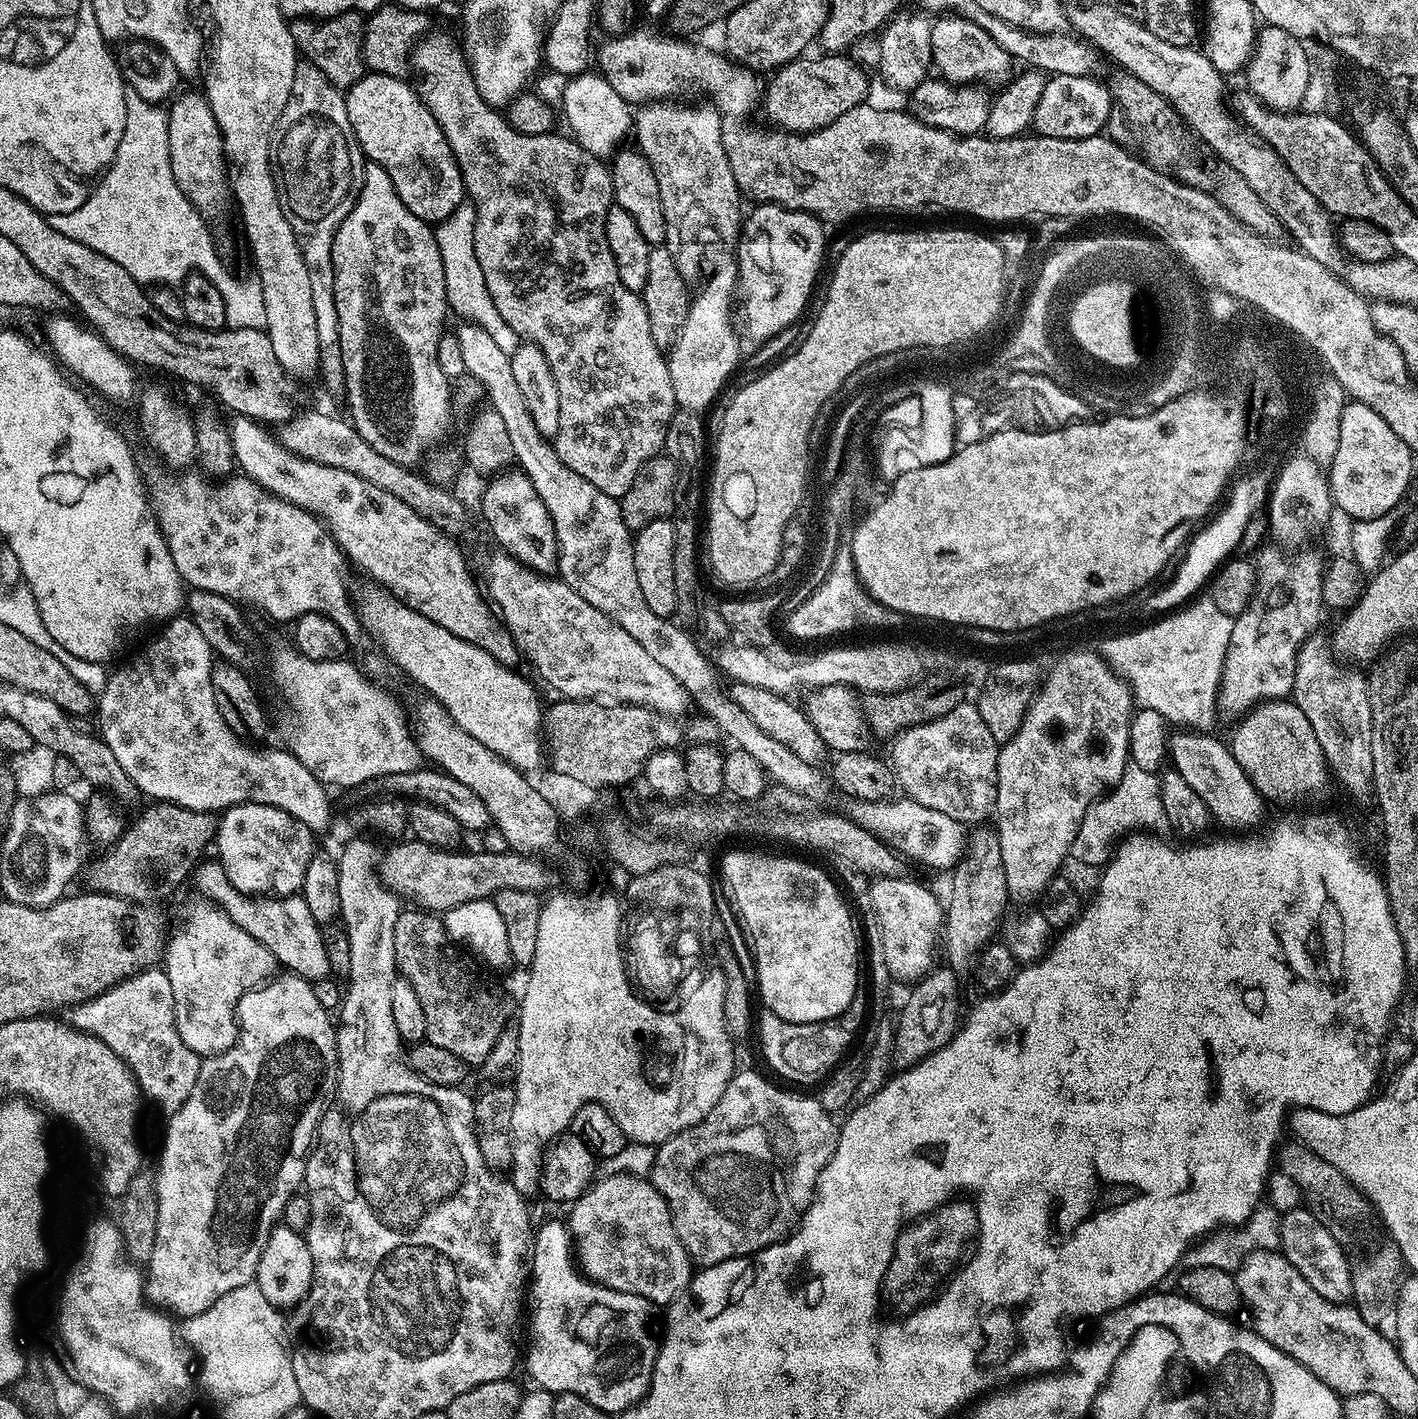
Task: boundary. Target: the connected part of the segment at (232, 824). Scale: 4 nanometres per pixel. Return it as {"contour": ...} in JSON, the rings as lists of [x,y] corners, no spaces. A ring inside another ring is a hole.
{"contour":[[[235,804],[219,817],[214,839],[215,855],[226,870],[226,878],[240,892],[249,894],[275,894],[277,897],[291,896],[304,887],[306,866],[317,851],[314,833],[302,822],[298,822],[283,807],[274,804]]]}

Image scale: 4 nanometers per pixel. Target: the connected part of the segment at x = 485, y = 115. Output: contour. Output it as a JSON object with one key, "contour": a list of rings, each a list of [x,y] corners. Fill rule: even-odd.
{"contour":[[[432,32],[416,41],[410,55],[410,68],[416,72],[414,87],[418,98],[434,114],[438,126],[442,126],[442,134],[446,134],[446,142],[450,142],[450,150],[460,167],[464,179],[464,190],[467,199],[474,206],[476,221],[474,222],[474,254],[482,266],[482,274],[486,278],[486,290],[490,290],[490,298],[494,298],[494,306],[498,306],[498,314],[506,318],[513,330],[527,341],[536,343],[546,354],[546,362],[550,362],[550,370],[554,374],[554,382],[558,382],[558,430],[554,437],[554,447],[558,458],[574,470],[574,474],[582,474],[586,482],[598,486],[602,494],[610,494],[617,498],[630,490],[630,482],[634,482],[634,474],[651,456],[661,455],[668,423],[678,411],[674,398],[674,382],[670,382],[670,370],[665,353],[657,347],[650,334],[650,320],[646,318],[646,306],[641,293],[626,290],[622,286],[622,278],[618,278],[618,266],[614,262],[614,254],[610,254],[610,246],[606,242],[606,214],[614,206],[612,199],[612,174],[609,165],[601,157],[592,156],[581,144],[567,135],[559,134],[522,134],[512,128],[508,120],[497,109],[492,108],[478,94],[478,86],[474,86],[472,71],[464,58],[464,50],[459,39],[456,40],[448,32]]]}

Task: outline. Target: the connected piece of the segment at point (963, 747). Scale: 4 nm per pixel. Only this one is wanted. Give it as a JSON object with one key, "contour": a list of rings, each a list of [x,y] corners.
{"contour":[[[961,702],[950,714],[901,732],[890,747],[896,783],[907,799],[930,806],[930,810],[938,810],[965,826],[979,825],[993,815],[1000,748],[986,722],[982,722],[975,703]]]}

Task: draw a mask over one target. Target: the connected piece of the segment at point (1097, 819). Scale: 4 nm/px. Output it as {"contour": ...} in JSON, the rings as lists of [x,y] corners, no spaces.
{"contour":[[[1129,766],[1124,769],[1122,778],[1111,785],[1110,791],[1097,798],[1086,810],[1082,826],[1078,826],[1078,834],[1074,834],[1071,859],[1073,861],[1076,859],[1080,864],[1103,866],[1113,855],[1114,845],[1117,842],[1141,830],[1148,834],[1164,834],[1160,832],[1169,831],[1166,810],[1162,810],[1160,776],[1155,772]]]}

